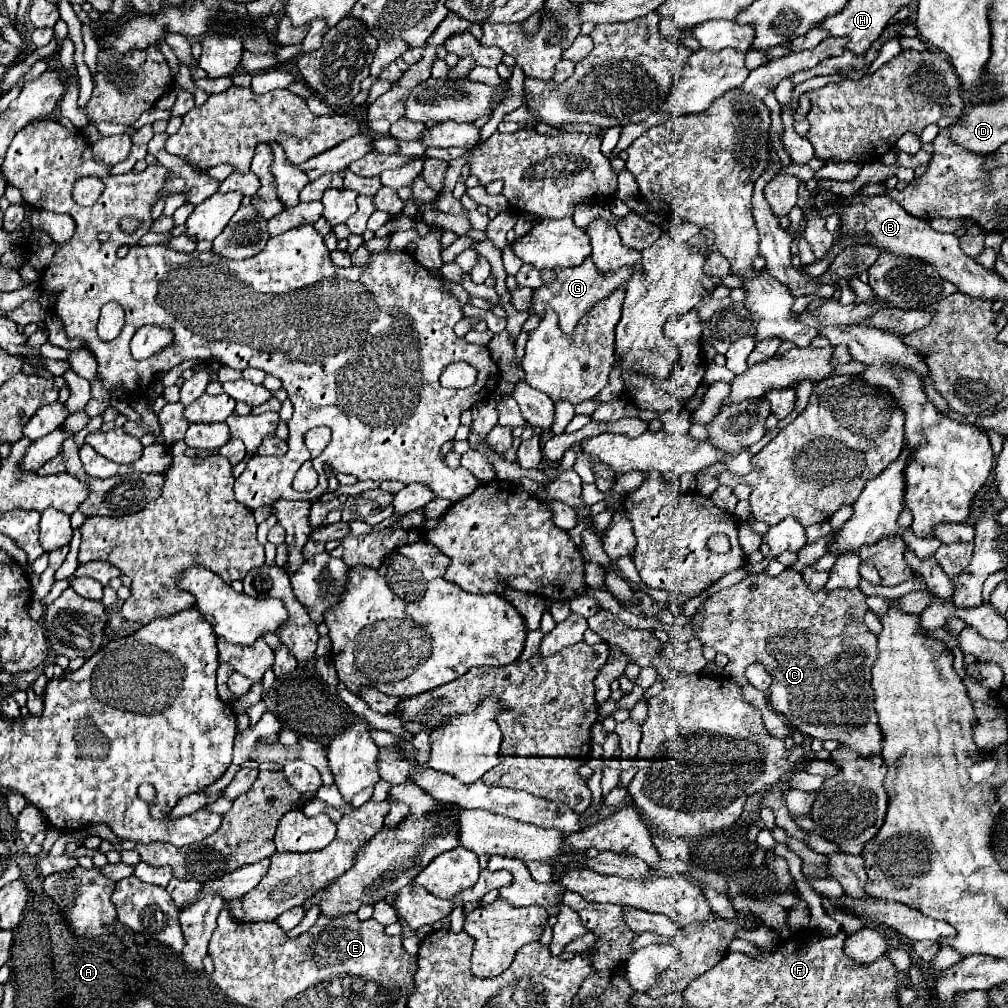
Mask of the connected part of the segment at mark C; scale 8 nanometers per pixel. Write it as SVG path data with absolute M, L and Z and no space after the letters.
M787 568L779 576L751 574L745 580L723 588L705 600L689 624L703 646L711 646L715 652L729 658L723 672L738 686L748 683L745 670L749 664L763 664L773 676L769 698L773 710L783 714L799 732L819 740L837 740L839 744L855 750L859 756L869 758L881 754L881 728L877 728L871 688L871 666L877 658L877 636L867 630L863 622L865 612L865 594L859 588L811 592L801 572Z

